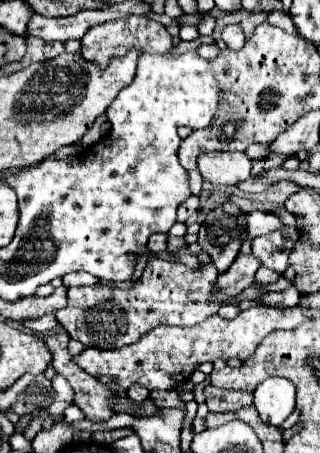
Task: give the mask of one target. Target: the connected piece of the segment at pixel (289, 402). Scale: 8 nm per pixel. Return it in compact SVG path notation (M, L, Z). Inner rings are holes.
M269 377L255 389L255 409L263 423L281 427L281 423L295 411L293 383L283 377Z

